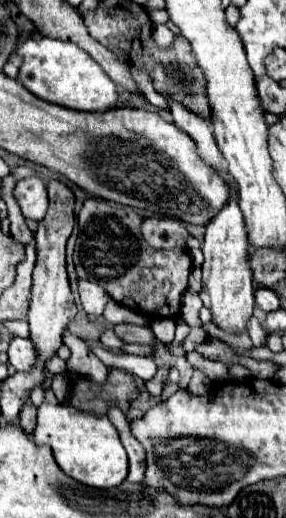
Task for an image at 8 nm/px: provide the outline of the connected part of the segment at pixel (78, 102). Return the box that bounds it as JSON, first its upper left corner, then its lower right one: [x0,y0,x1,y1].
[16,38,118,112]

